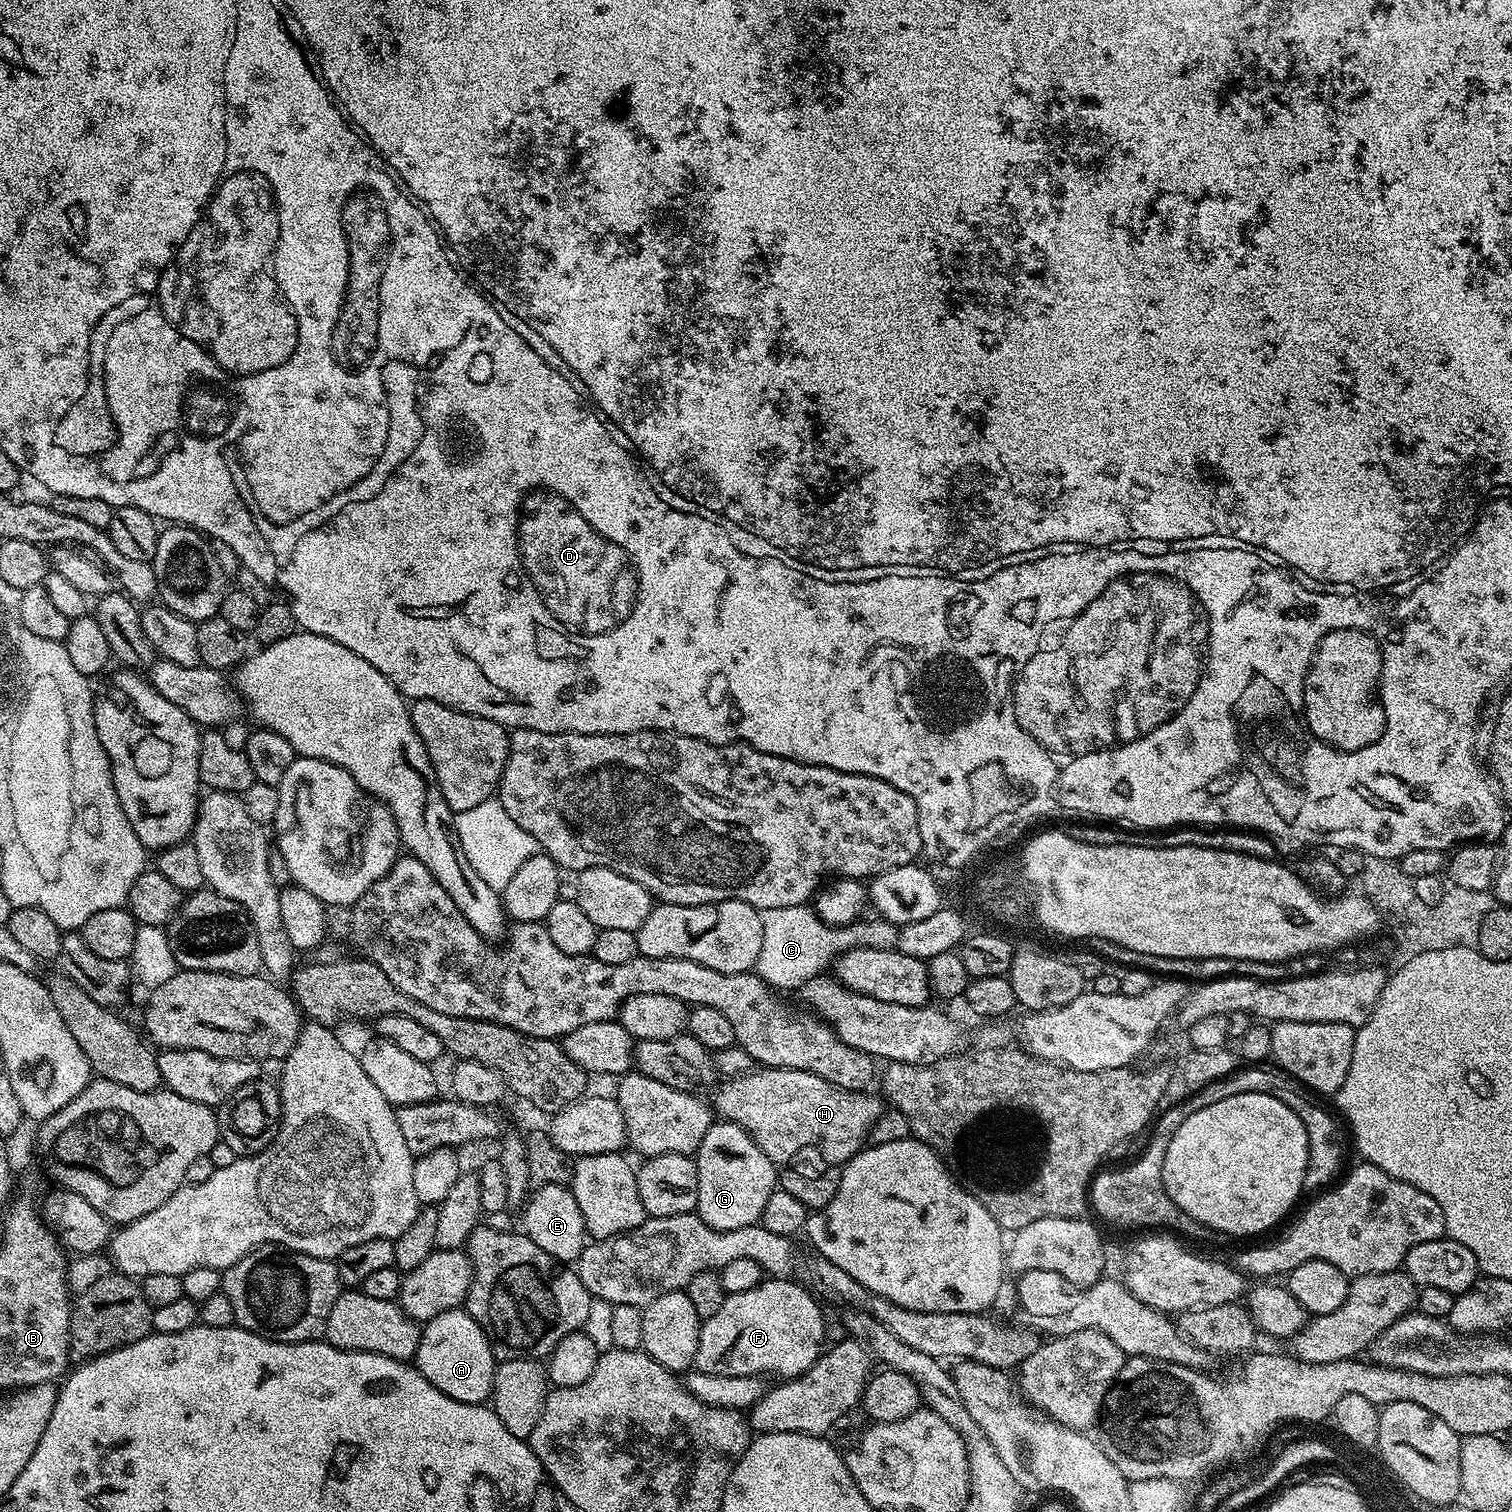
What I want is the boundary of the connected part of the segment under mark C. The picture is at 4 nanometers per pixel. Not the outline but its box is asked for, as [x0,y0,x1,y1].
[756,904,897,989]

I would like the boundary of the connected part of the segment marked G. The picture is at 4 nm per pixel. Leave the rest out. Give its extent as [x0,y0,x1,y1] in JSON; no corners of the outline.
[694,1122,778,1232]

